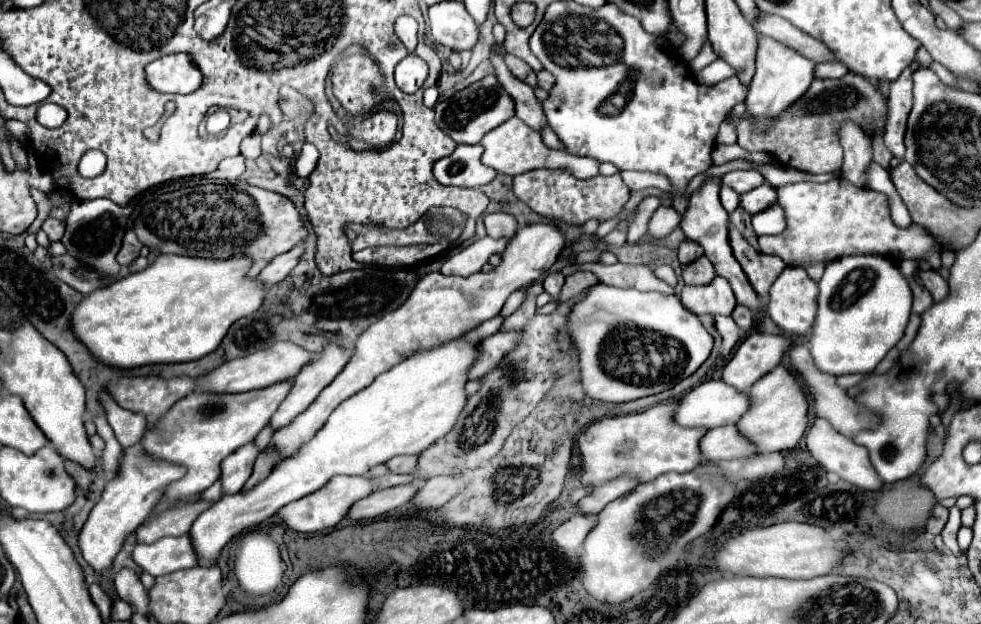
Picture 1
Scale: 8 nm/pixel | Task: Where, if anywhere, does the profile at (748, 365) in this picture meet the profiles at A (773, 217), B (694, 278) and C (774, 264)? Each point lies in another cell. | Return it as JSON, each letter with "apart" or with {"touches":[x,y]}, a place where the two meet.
{"A":"apart","B":"apart","C":"apart"}

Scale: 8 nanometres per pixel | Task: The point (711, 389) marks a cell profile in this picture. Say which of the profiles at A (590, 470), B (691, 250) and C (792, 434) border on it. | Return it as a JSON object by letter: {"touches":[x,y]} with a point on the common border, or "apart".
{"A":{"touches":[686,425]},"B":"apart","C":{"touches":[749,408]}}

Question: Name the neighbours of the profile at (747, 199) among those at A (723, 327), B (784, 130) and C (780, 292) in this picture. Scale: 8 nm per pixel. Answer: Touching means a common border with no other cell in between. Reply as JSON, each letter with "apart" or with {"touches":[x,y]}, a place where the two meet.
{"A":"apart","B":"apart","C":"apart"}

